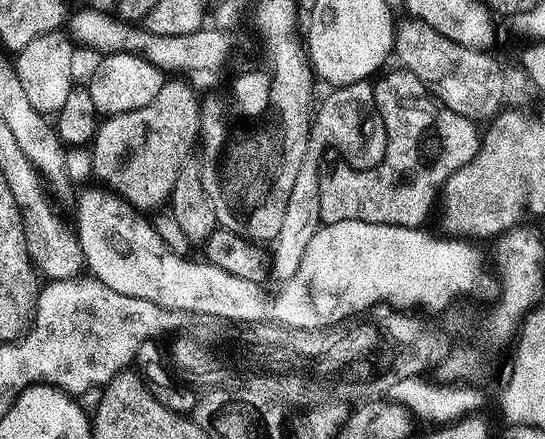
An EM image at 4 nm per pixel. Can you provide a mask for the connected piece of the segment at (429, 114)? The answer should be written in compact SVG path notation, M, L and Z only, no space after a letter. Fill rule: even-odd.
M395 69L396 71L392 71L388 76L385 77L381 83L377 82L375 84L376 88L376 111L380 115L380 121L382 124L382 135L385 140L393 148L396 147L404 147L404 159L405 163L391 163L391 161L385 161L383 163L379 163L378 166L372 168L371 171L355 171L349 166L346 162L339 162L338 167L333 171L332 175L323 180L320 184L320 221L321 224L324 225L333 225L332 223L340 223L343 219L357 219L360 223L365 223L365 225L371 225L374 223L381 223L382 225L398 225L400 228L406 227L419 227L423 228L425 226L424 223L428 218L432 215L432 210L437 209L438 200L441 198L442 192L445 189L445 183L449 178L451 178L452 174L458 169L462 169L466 166L470 160L473 159L476 155L476 148L478 144L481 142L482 135L478 130L476 132L477 124L473 122L473 120L467 119L466 117L462 117L458 113L454 113L454 109L450 109L446 106L446 104L440 102L439 99L436 99L429 93L428 87L426 85L422 85L422 81L418 81L418 77L414 77L414 73L410 73L409 71L405 71L403 69Z

